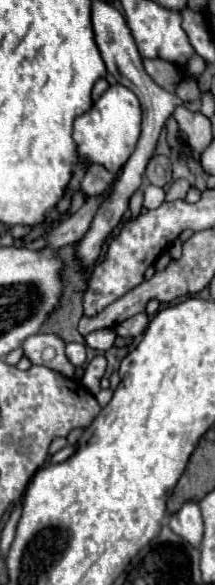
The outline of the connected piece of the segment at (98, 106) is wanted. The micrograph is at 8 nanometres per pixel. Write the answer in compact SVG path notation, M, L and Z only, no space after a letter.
M119 83L111 85L93 103L93 107L81 117L77 117L73 123L73 139L77 143L77 153L81 161L85 159L87 163L101 163L109 171L119 173L119 169L127 163L129 155L137 145L137 139L141 133L141 115L143 115L143 109L137 95Z

